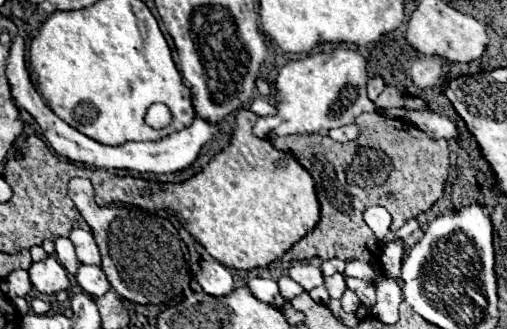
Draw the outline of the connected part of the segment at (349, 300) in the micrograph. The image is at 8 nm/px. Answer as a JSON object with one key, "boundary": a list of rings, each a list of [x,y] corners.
{"boundary":[[[350,289],[342,295],[340,303],[342,303],[342,307],[344,307],[344,311],[346,311],[346,313],[356,313],[356,309],[360,307],[360,299],[358,299],[358,297],[356,297],[356,293],[354,293],[354,291],[350,291]]]}

